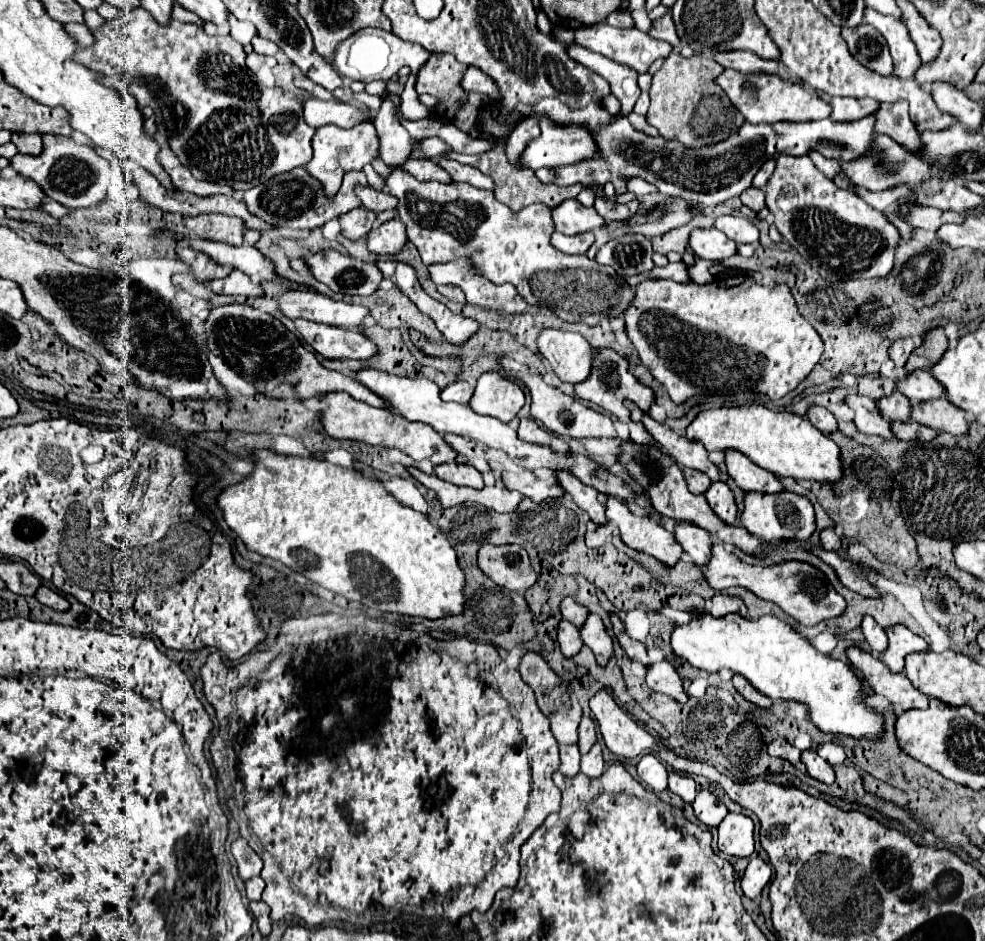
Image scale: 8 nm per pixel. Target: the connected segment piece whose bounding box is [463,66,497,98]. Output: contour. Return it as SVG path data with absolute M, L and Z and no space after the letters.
M475 66L467 68L463 86L471 92L483 92L483 94L489 94L491 98L497 98L497 86L493 86L493 78L489 78L487 74L481 74L481 70L477 70Z

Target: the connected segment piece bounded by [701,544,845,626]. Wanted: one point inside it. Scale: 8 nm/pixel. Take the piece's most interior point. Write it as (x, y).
(798, 588)

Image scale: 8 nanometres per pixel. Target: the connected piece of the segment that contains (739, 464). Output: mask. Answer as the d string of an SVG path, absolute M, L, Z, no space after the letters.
M725 450L725 466L727 466L727 474L745 492L751 492L751 490L779 492L779 490L783 490L783 486L775 474L759 468L745 454L741 454L737 450Z

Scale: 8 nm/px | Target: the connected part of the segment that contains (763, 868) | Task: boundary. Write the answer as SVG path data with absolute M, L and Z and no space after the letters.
M751 858L743 878L741 878L741 888L747 898L757 898L765 884L771 880L771 868L761 860L761 858Z

